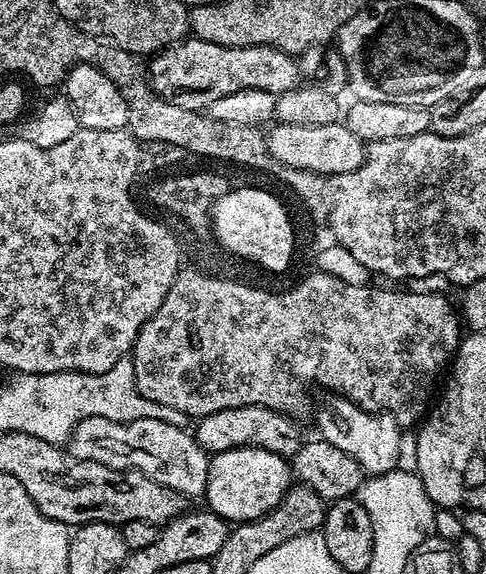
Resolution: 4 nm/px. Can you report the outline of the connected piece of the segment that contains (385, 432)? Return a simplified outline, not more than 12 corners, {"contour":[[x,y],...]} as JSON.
{"contour":[[343,404],[318,417],[321,440],[363,474],[398,468],[403,430],[389,413]]}

